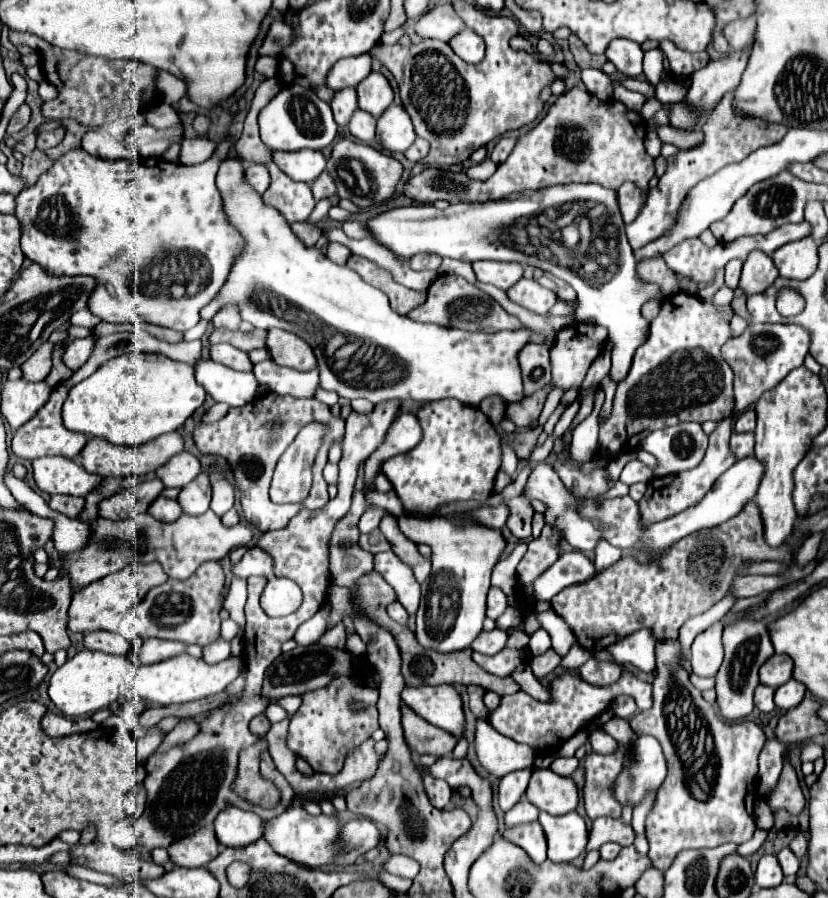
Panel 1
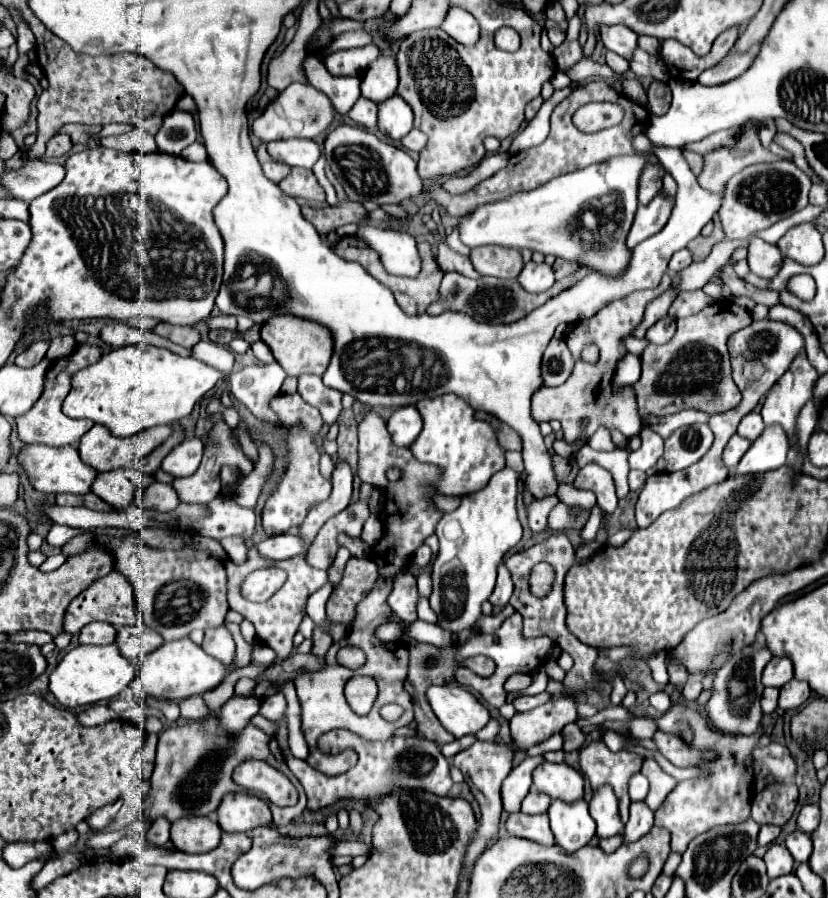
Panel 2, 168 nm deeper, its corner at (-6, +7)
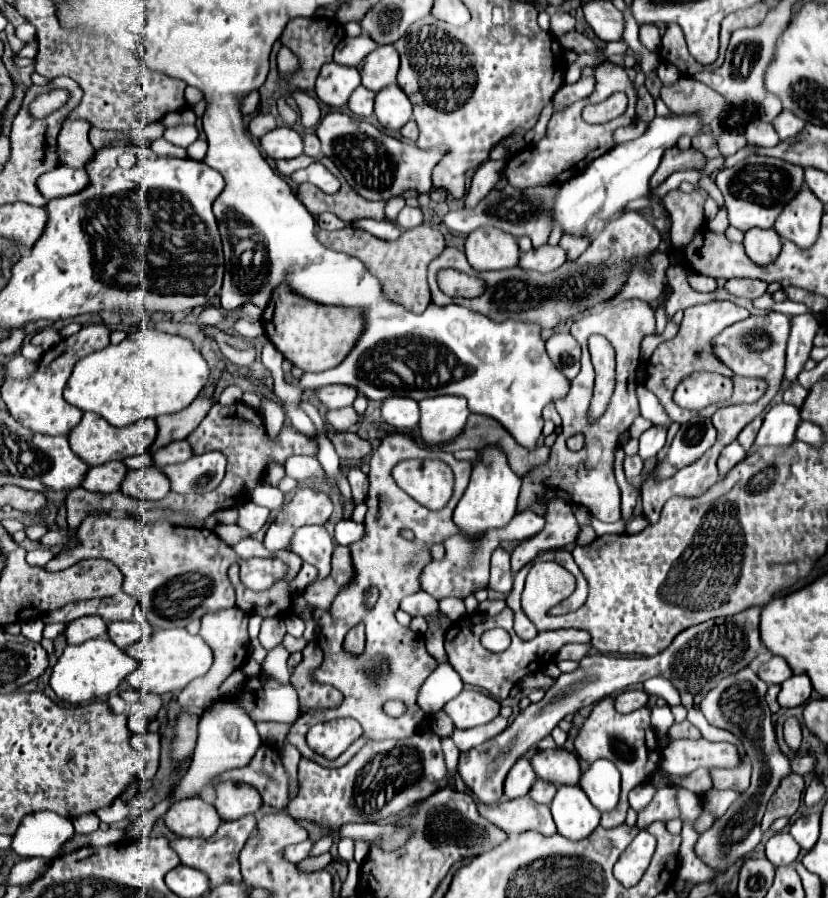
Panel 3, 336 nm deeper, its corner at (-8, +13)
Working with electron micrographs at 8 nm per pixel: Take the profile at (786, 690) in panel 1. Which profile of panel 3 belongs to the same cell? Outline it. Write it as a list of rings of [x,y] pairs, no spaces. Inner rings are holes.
[[[792,675],[782,683],[782,691],[778,695],[780,707],[798,707],[810,699],[812,683],[806,675]]]

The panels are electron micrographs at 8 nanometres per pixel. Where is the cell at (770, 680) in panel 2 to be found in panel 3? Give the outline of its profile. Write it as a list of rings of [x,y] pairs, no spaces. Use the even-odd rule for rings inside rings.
[[[772,657],[760,665],[758,677],[766,683],[784,683],[788,677],[792,677],[792,669],[782,657]]]

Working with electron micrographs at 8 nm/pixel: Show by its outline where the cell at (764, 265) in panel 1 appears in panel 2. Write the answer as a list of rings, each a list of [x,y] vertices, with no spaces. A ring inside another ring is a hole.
[[[752,237],[750,239],[750,245],[748,245],[748,265],[750,265],[750,271],[756,273],[758,277],[762,279],[772,279],[780,265],[782,265],[782,253],[776,245],[772,243],[766,243],[764,239],[758,239],[758,237]]]

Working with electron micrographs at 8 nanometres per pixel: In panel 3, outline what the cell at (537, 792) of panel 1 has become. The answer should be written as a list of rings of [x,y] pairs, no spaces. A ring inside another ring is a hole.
[[[566,749],[538,751],[532,759],[532,767],[538,779],[554,785],[576,785],[582,775],[578,757]]]

